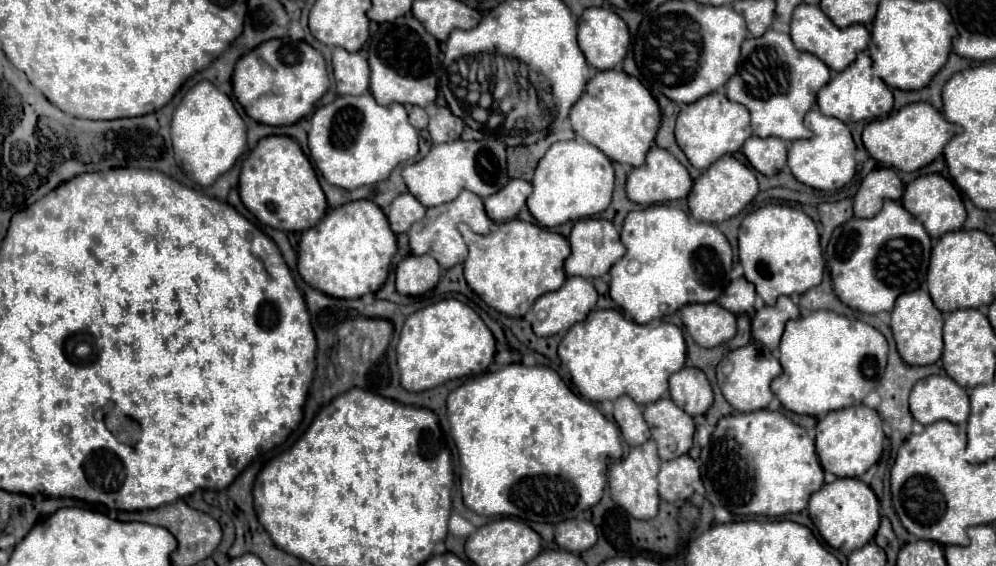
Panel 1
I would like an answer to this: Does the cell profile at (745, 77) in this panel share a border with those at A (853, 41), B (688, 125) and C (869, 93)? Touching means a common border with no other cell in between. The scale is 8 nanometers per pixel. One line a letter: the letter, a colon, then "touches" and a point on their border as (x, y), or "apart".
A: touches (807, 52)
B: touches (738, 103)
C: touches (822, 88)

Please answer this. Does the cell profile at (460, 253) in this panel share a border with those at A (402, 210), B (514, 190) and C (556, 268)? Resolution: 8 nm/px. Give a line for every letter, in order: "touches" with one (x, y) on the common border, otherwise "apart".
A: touches (416, 221)
B: touches (486, 213)
C: touches (464, 239)

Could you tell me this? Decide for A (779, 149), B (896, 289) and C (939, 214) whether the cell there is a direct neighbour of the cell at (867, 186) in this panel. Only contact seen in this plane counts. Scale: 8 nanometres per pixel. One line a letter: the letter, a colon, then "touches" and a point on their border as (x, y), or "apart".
A: apart
B: touches (878, 211)
C: touches (902, 193)

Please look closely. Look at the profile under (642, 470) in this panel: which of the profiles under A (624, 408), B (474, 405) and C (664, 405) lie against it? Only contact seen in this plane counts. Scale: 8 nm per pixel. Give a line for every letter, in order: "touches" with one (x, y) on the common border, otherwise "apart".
A: touches (639, 445)
B: touches (608, 471)
C: touches (656, 448)

